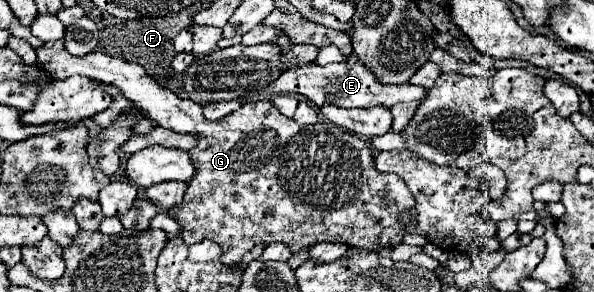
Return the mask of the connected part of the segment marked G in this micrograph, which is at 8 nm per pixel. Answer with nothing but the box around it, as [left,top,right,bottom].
[38,40,414,266]

